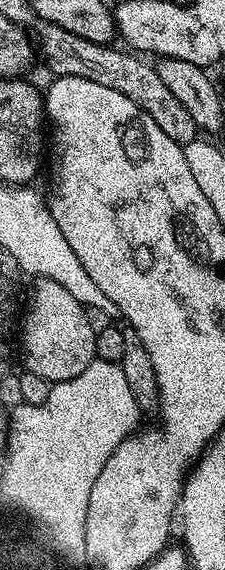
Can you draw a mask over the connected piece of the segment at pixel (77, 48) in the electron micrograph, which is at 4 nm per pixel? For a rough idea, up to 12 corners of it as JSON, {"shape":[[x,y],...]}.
{"shape":[[42,30],[52,76],[125,93],[181,145],[197,137],[189,109],[146,58]]}

